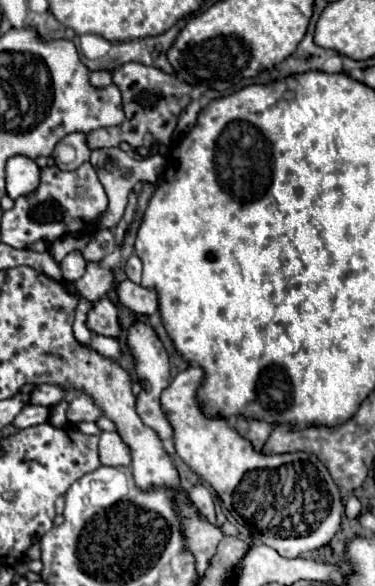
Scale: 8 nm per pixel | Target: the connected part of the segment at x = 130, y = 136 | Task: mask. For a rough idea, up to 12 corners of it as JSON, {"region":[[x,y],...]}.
{"region":[[129,62],[113,72],[125,122],[87,134],[87,144],[171,144],[191,86]]}

